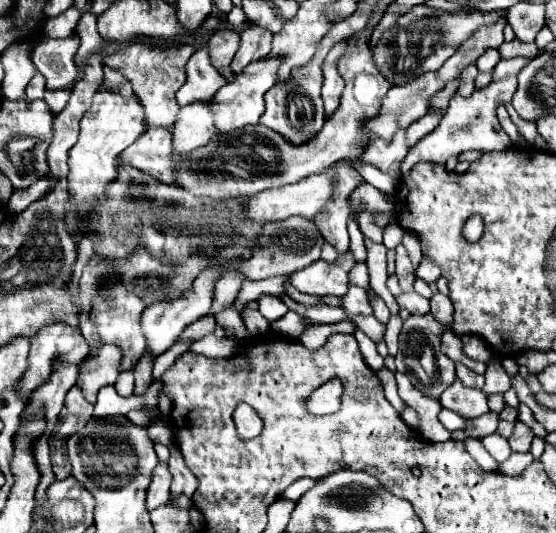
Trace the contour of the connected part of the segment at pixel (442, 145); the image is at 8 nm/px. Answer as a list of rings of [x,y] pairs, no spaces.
[[[505,77],[501,81],[491,81],[487,87],[475,91],[469,99],[463,99],[459,95],[455,95],[449,103],[449,109],[445,113],[445,117],[441,119],[439,127],[435,131],[431,131],[429,135],[425,135],[415,147],[409,149],[407,157],[401,163],[401,175],[407,177],[411,173],[411,169],[421,163],[447,163],[449,157],[455,157],[463,151],[469,149],[477,149],[477,151],[503,151],[507,147],[511,147],[511,141],[507,137],[507,133],[501,129],[495,109],[499,105],[505,105],[511,101],[513,93],[517,91],[517,79],[515,77]]]

